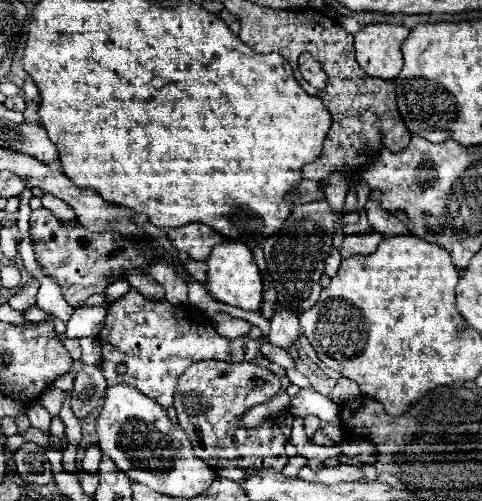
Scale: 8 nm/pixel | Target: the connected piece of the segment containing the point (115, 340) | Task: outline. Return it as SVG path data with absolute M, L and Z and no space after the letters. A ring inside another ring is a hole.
M129 291L125 297L119 301L111 303L107 307L107 317L105 325L99 333L99 345L101 345L101 369L103 377L107 379L107 385L133 385L153 401L157 401L165 411L173 407L175 399L175 389L177 389L177 379L179 375L195 361L205 361L205 359L221 359L221 361L255 361L259 365L265 365L267 369L273 369L277 375L281 375L281 393L275 401L269 401L265 405L255 405L249 411L245 411L237 423L241 427L253 429L263 425L269 419L277 419L281 411L289 407L291 397L287 395L289 387L289 377L285 375L285 369L279 367L277 363L269 361L267 357L261 355L261 345L265 337L261 339L251 339L243 335L241 339L235 341L225 341L213 327L213 323L195 307L183 307L183 305L171 305L169 301L161 299L145 299L137 291ZM125 363L127 371L123 375L117 373L117 365Z

